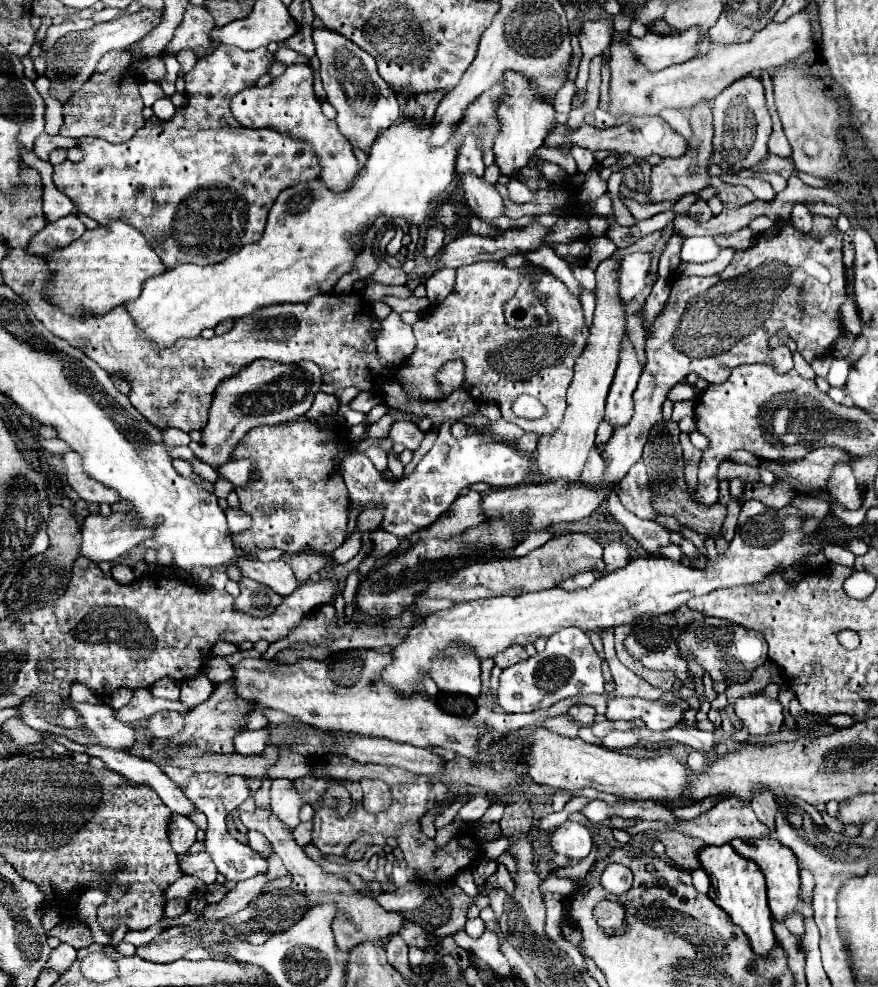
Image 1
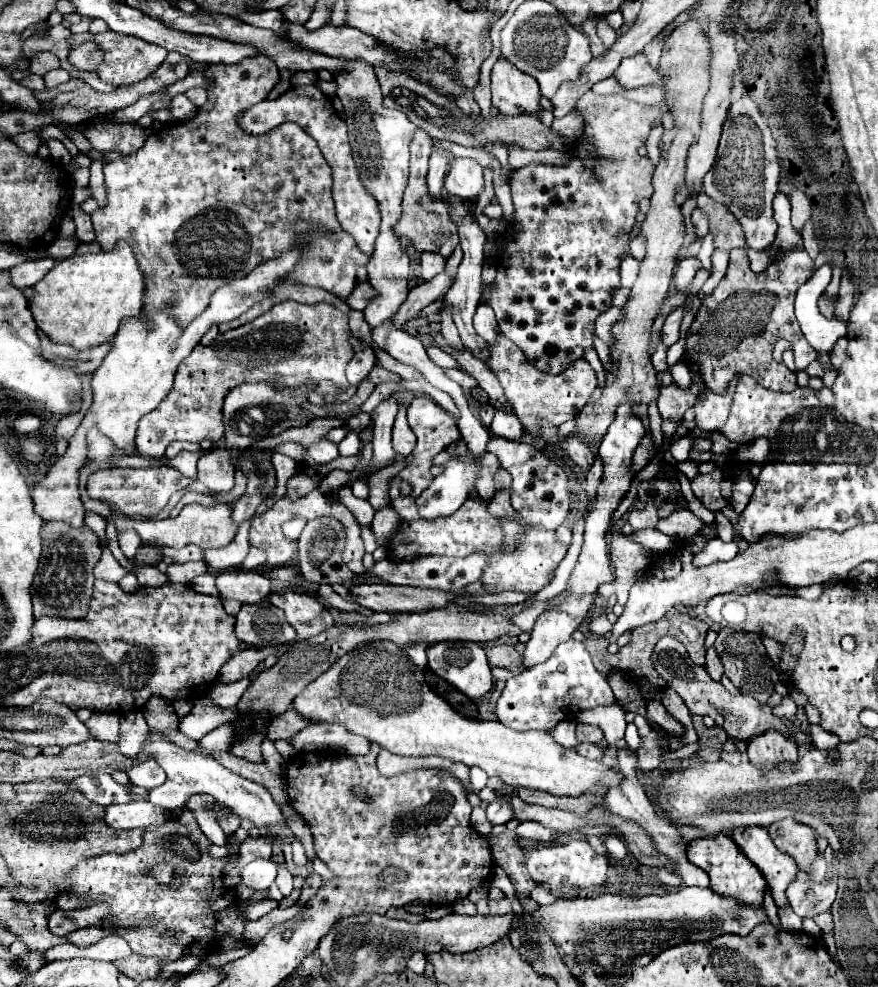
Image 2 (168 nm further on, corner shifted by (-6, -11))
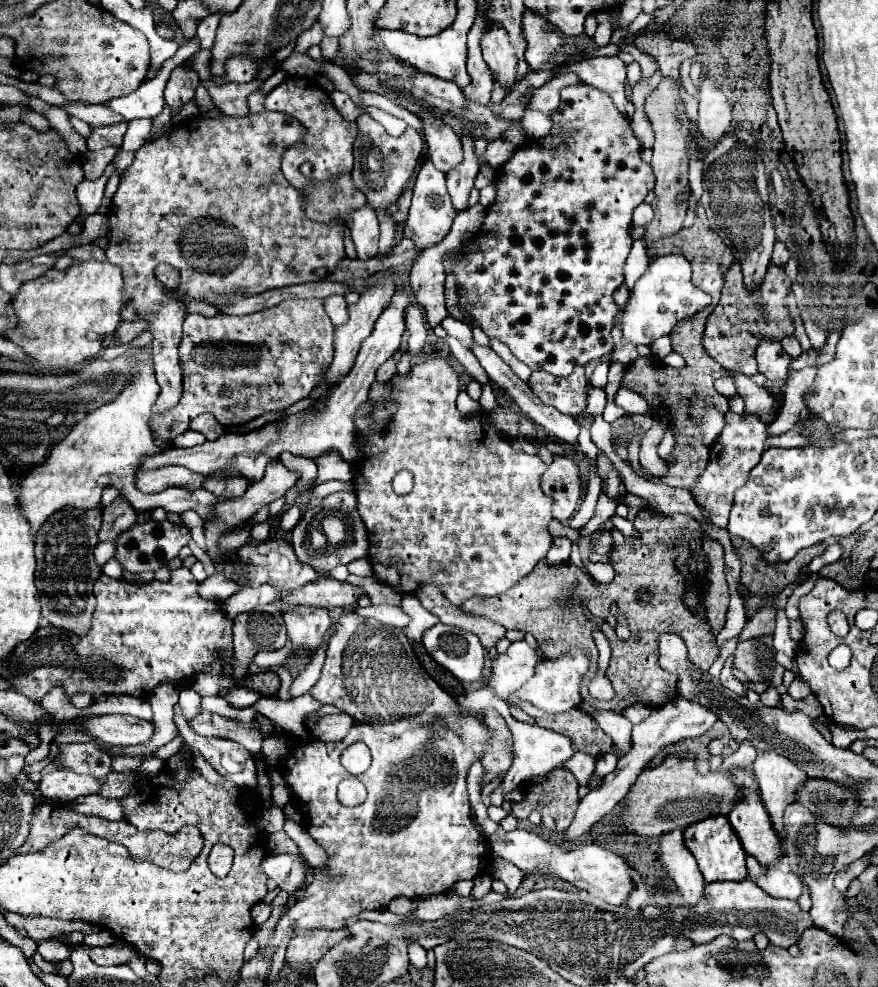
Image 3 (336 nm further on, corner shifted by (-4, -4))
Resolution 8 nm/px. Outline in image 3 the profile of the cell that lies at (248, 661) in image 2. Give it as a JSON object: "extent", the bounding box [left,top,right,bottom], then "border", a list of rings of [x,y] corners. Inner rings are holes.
{"extent":[188,674,220,696],"border":[[[196,674],[196,680],[192,680],[192,684],[188,684],[188,688],[192,688],[194,692],[198,692],[200,696],[214,696],[218,692],[218,680],[220,674]]]}

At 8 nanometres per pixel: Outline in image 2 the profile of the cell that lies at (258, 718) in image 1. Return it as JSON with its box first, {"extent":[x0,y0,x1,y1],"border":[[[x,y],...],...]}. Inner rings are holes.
{"extent":[266,709,310,741],"border":[[[288,709],[288,711],[282,713],[280,717],[272,719],[266,737],[268,737],[270,741],[276,741],[276,739],[286,739],[286,741],[288,741],[292,735],[296,735],[298,731],[302,731],[308,723],[310,723],[308,719],[304,719],[302,715],[298,717],[298,713],[294,713],[292,709]]]}

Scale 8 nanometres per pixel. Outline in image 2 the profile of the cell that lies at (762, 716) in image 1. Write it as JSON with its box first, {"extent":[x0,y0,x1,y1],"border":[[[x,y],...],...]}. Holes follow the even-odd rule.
{"extent":[748,731,798,771],"border":[[[764,731],[762,735],[748,739],[748,757],[756,767],[766,771],[776,761],[796,761],[798,747],[780,731]]]}

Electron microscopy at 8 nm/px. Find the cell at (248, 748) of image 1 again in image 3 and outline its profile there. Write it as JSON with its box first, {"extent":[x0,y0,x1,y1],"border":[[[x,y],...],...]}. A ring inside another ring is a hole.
{"extent":[310,714,354,742],"border":[[[338,714],[338,716],[322,716],[314,728],[310,728],[312,738],[332,742],[332,740],[342,740],[348,730],[354,726],[354,720],[348,714]]]}

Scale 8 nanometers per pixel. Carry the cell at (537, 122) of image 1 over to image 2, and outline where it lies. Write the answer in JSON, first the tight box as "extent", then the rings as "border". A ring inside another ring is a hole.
{"extent":[492,59,540,115],"border":[[[504,59],[492,67],[492,105],[500,115],[540,115],[540,87],[530,75],[524,75]]]}

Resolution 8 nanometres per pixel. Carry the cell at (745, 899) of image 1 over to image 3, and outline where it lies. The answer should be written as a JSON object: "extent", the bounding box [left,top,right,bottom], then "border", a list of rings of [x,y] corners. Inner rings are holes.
{"extent":[684,816,748,882],"border":[[[710,816],[708,820],[700,820],[692,824],[692,828],[684,830],[684,844],[692,852],[692,856],[698,862],[698,868],[706,882],[722,882],[722,880],[734,880],[740,882],[748,876],[746,872],[746,852],[728,824],[726,816]]]}

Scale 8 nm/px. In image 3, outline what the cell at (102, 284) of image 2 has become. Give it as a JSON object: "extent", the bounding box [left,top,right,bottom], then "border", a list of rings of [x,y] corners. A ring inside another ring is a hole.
{"extent":[4,262,128,372],"border":[[[80,262],[64,272],[52,268],[44,276],[24,282],[10,304],[18,316],[18,326],[4,332],[30,358],[30,372],[70,370],[102,350],[106,334],[120,324],[120,310],[128,296],[124,292],[122,270],[114,264]]]}

